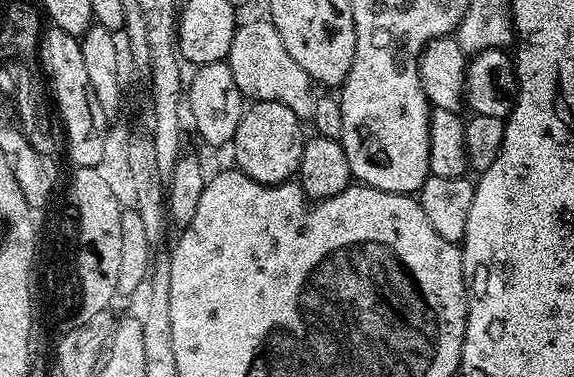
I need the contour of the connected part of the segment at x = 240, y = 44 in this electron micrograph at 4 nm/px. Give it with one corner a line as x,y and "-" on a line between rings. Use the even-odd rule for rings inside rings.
254,19
251,23
243,22
232,37
232,49
228,56
232,77
243,97
250,97
254,91
255,100
280,101
280,105
288,105
288,109
292,109
298,119
309,120
314,112
316,100
316,93
310,89
312,81
308,73
300,69
296,61
292,61
273,23
262,19

